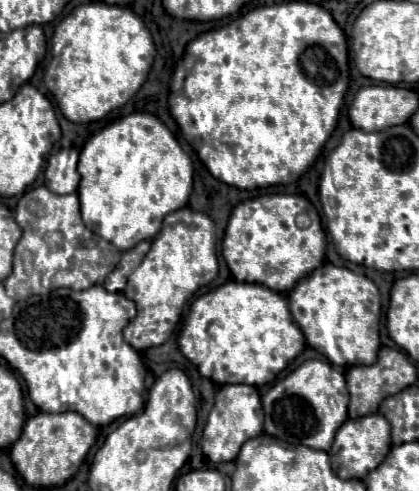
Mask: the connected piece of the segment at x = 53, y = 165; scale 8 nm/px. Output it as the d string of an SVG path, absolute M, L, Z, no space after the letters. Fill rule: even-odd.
M61 148L59 152L51 154L45 168L45 186L57 194L71 194L79 186L79 172L77 172L77 158L79 150L75 148Z

